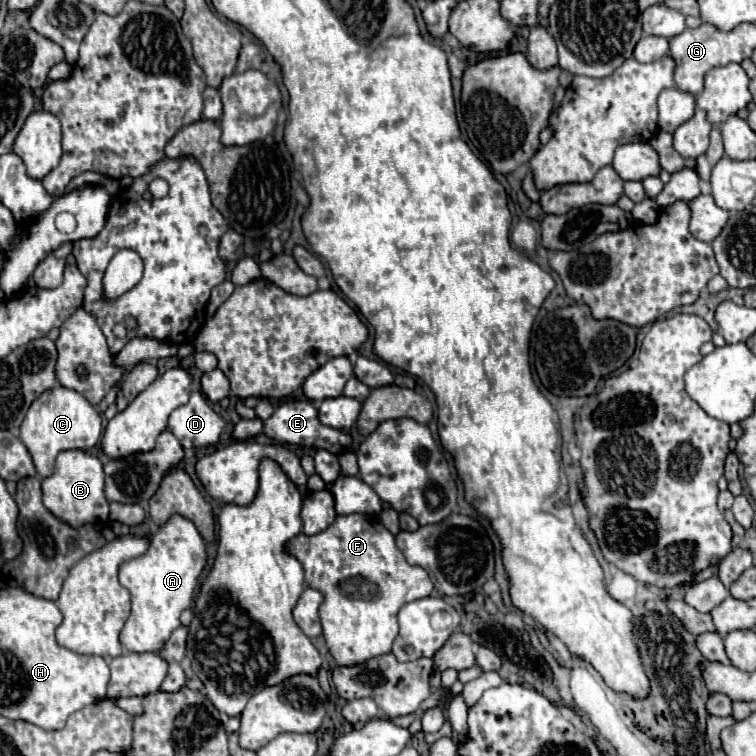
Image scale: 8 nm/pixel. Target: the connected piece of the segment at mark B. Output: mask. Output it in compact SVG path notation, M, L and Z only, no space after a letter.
M66 450L56 458L54 474L42 478L42 502L62 522L72 528L84 524L106 522L109 517L109 502L104 494L104 470L102 462L88 452Z

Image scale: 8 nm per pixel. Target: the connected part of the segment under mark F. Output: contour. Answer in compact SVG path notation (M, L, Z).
M376 514L336 516L334 524L330 524L330 528L326 528L324 532L318 532L314 536L298 534L286 544L286 548L304 566L308 586L324 594L324 602L320 606L320 622L328 650L340 666L356 666L374 656L392 652L394 638L398 636L398 610L412 600L430 596L430 592L434 590L428 572L420 566L412 566L406 562L404 554L394 544L394 534L384 528Z

